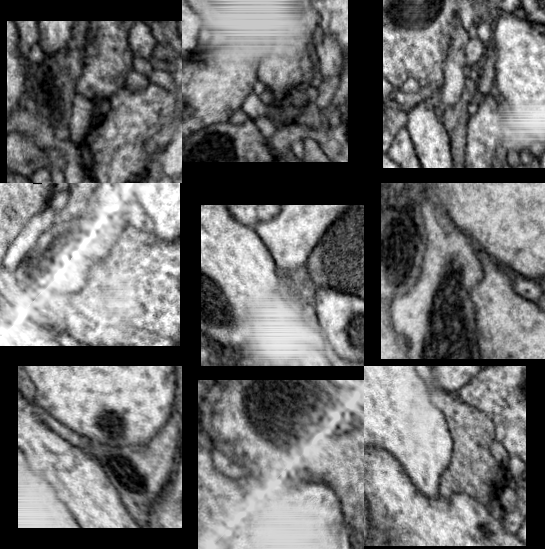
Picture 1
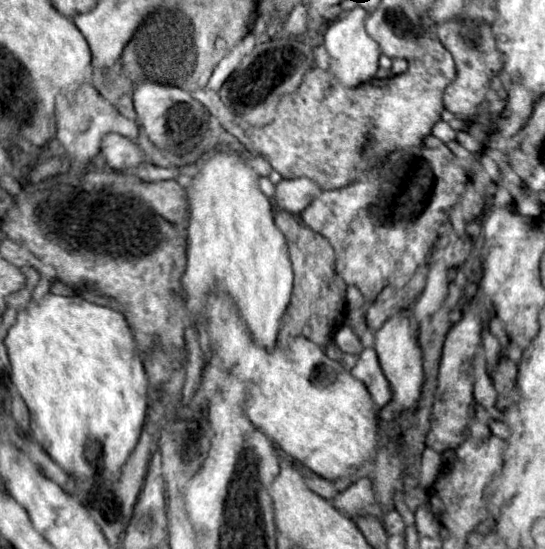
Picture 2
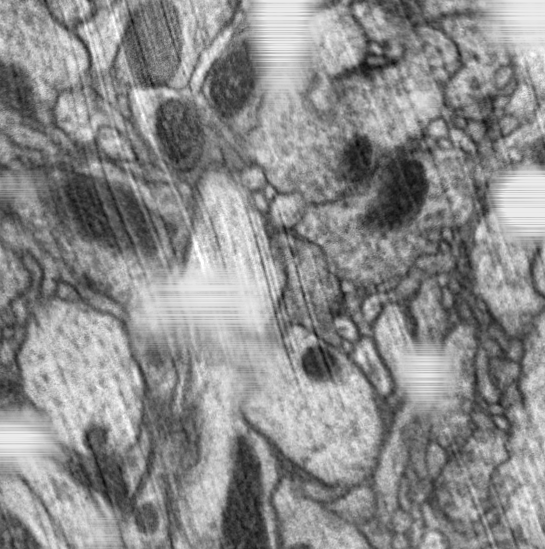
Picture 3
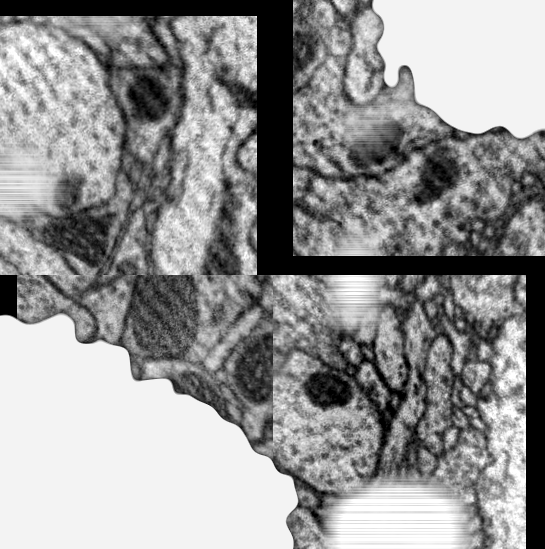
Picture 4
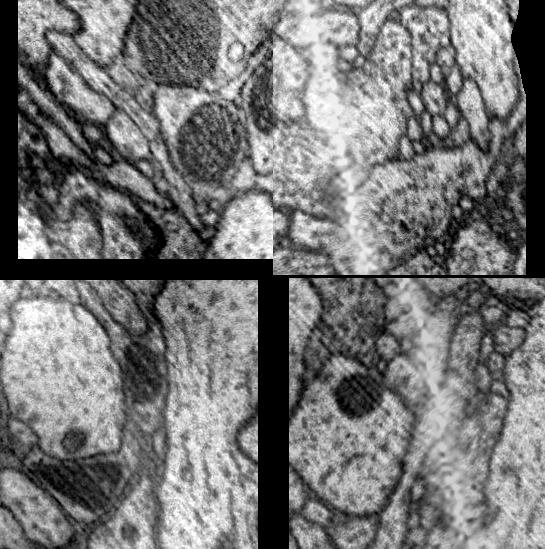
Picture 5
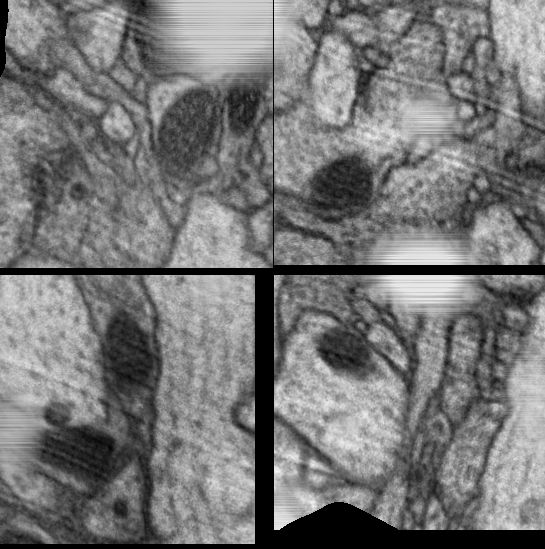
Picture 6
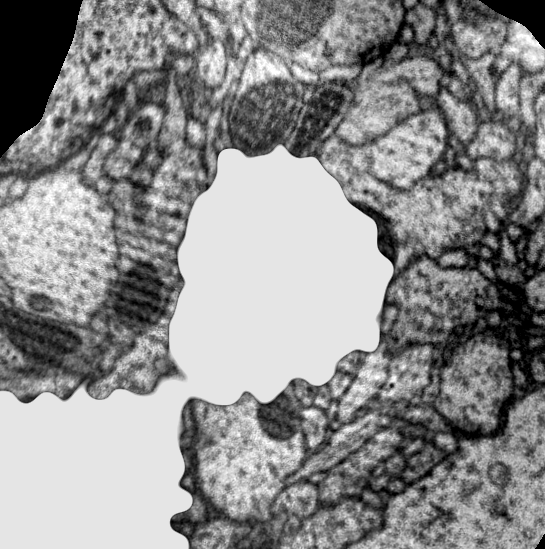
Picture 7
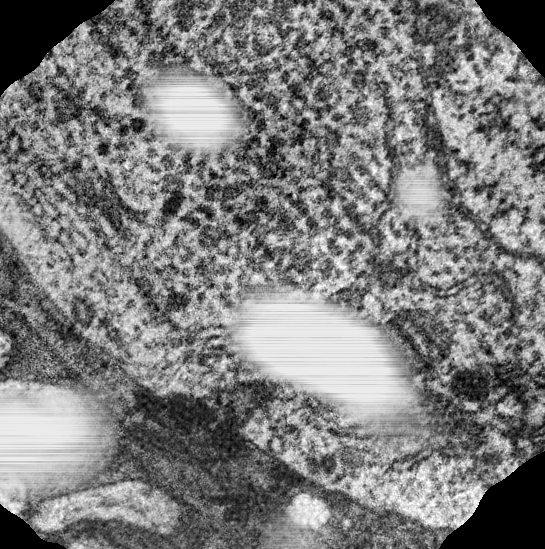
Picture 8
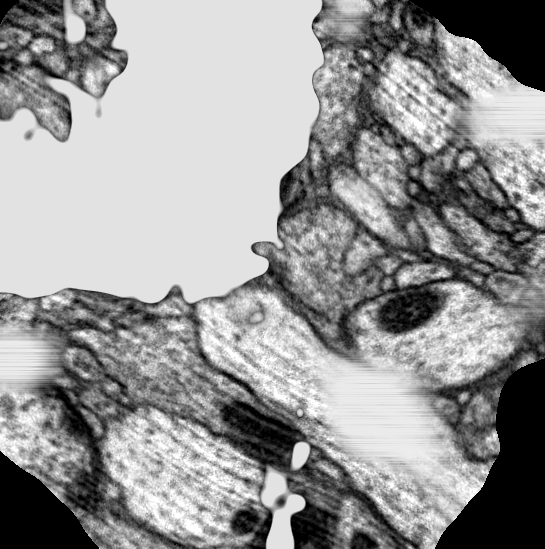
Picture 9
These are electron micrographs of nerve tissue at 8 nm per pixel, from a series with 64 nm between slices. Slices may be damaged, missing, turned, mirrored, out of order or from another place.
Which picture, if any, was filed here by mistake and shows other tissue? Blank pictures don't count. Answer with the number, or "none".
8

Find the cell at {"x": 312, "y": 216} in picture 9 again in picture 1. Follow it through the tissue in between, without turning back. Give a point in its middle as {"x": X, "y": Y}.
{"x": 474, "y": 471}

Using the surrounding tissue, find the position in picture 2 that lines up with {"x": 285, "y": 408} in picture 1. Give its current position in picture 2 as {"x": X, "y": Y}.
{"x": 82, "y": 217}

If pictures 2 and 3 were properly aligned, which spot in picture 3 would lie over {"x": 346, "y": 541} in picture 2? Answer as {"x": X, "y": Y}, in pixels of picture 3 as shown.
{"x": 349, "y": 545}

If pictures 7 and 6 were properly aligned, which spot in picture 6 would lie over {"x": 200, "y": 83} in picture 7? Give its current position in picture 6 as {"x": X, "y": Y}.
{"x": 112, "y": 141}

